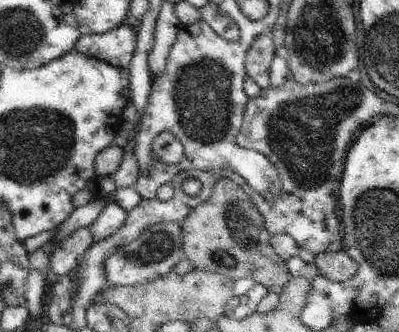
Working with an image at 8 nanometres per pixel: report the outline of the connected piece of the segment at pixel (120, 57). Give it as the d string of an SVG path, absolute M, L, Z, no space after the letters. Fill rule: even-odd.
M129 16L116 29L102 35L81 35L75 43L74 50L125 70L134 57L138 30L139 21Z

